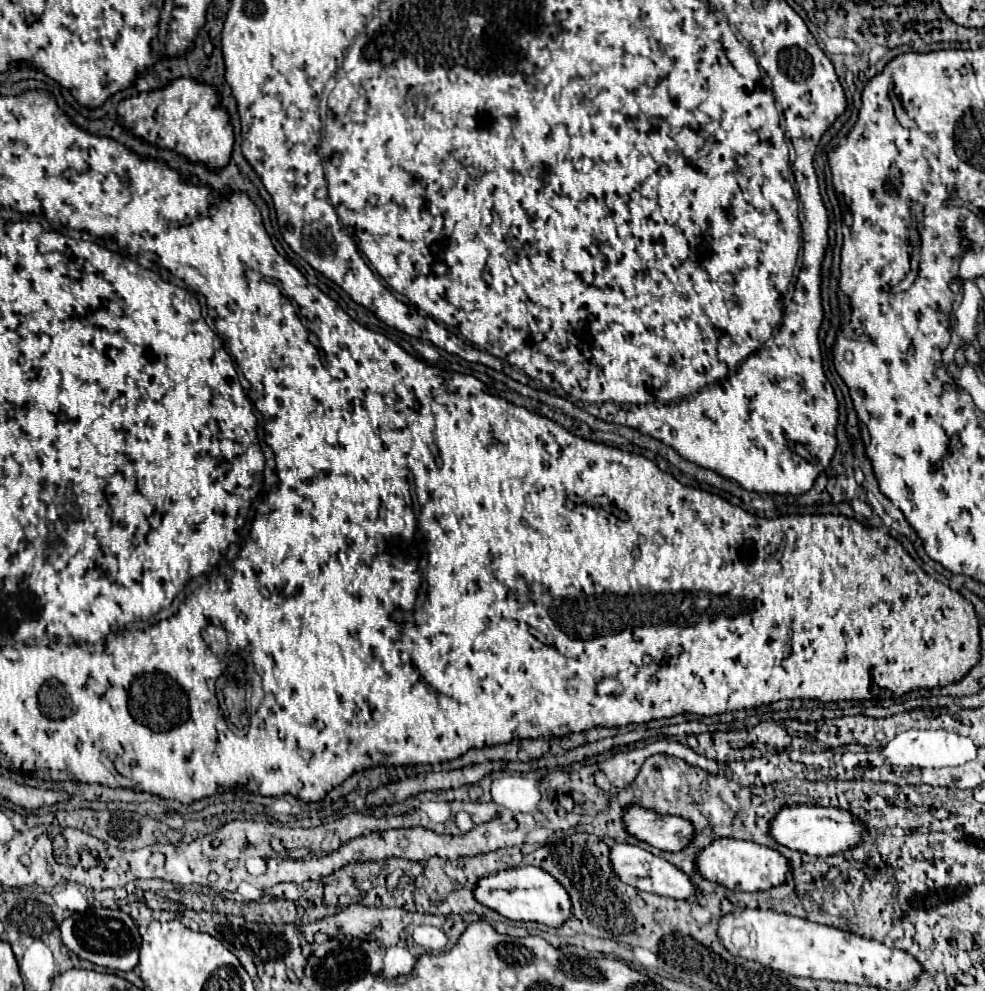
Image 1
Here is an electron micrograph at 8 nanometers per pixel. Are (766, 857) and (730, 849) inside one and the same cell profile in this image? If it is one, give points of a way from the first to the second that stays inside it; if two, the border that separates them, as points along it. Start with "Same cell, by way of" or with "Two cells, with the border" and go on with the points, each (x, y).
Same cell, by way of (748, 852)

